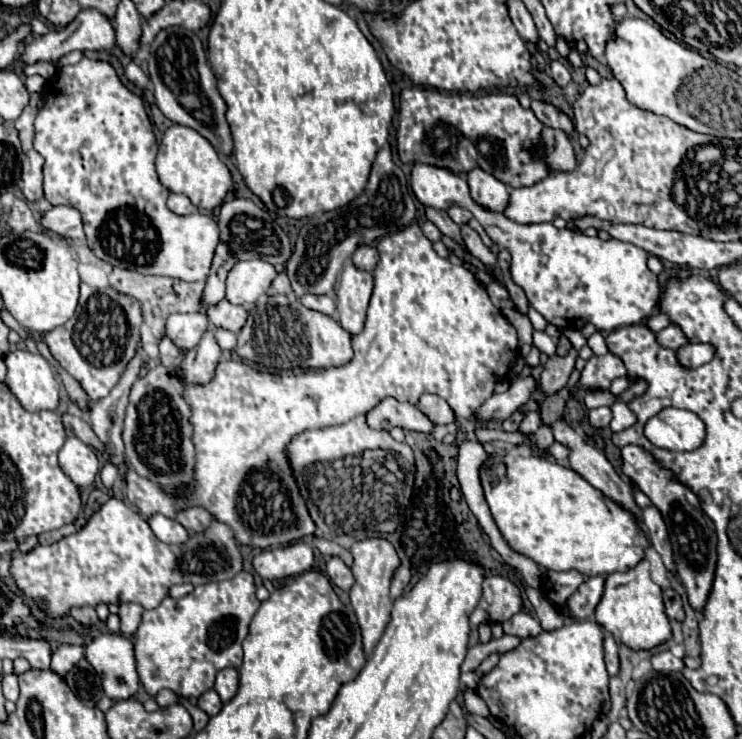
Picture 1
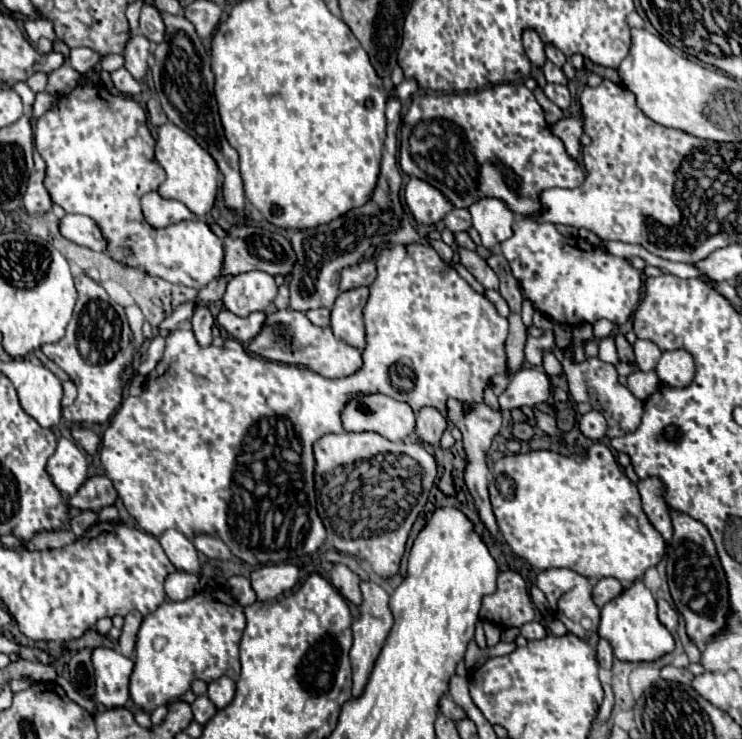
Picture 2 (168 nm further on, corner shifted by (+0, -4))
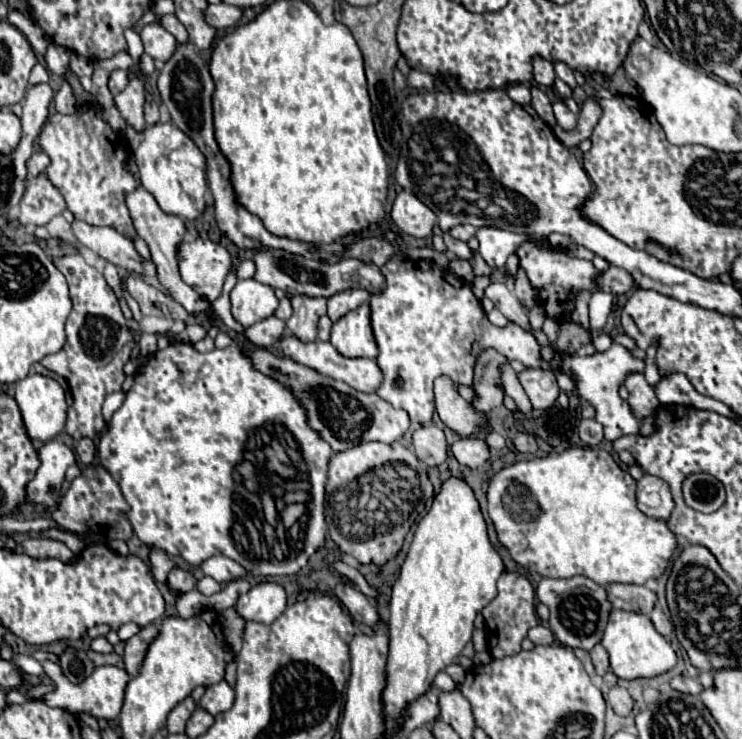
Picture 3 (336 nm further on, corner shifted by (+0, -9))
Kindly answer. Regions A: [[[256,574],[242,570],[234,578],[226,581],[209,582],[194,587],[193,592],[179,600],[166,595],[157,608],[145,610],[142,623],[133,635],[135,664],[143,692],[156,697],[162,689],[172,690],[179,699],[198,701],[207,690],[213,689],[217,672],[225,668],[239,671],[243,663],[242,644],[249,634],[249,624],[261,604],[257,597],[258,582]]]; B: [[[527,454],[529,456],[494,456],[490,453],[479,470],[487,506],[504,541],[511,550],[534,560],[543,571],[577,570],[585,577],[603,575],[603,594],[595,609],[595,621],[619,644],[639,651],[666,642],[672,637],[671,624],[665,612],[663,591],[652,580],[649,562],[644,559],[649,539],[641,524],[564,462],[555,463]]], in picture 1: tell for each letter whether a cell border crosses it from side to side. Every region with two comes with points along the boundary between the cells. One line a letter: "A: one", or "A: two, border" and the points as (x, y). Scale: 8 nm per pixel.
A: one
B: two, border (643, 559), (630, 569), (614, 571), (604, 576)

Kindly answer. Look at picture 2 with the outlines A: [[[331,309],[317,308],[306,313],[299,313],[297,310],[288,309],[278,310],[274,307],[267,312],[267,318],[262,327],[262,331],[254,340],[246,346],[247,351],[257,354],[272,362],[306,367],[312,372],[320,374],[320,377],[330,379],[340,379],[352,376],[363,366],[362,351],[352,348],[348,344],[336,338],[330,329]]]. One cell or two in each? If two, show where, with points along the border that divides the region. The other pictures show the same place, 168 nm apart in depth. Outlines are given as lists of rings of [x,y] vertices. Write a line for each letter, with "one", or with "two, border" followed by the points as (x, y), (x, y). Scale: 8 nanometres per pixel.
A: two, border (305, 313), (315, 325), (328, 325)

